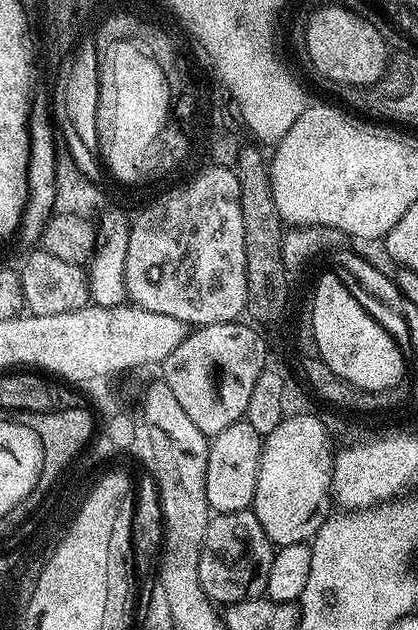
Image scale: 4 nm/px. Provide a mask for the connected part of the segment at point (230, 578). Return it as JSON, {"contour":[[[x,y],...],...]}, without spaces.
{"contour":[[[253,510],[211,515],[200,550],[200,586],[218,606],[261,600],[266,596],[268,570],[272,570],[275,551],[275,545],[270,543],[268,534],[264,534],[264,526],[260,526]]]}

